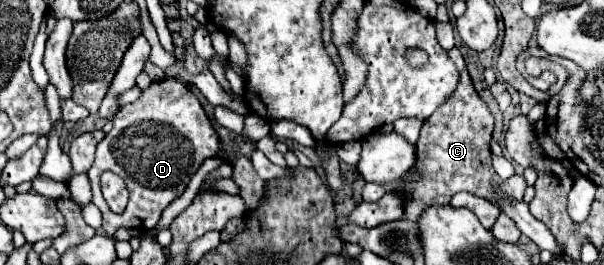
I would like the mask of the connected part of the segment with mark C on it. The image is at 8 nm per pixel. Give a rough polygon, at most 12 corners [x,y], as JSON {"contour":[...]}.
{"contour":[[460,81],[422,125],[406,217],[448,205],[458,191],[490,195],[494,181],[522,199],[526,179],[492,169],[494,117],[472,85]]}

